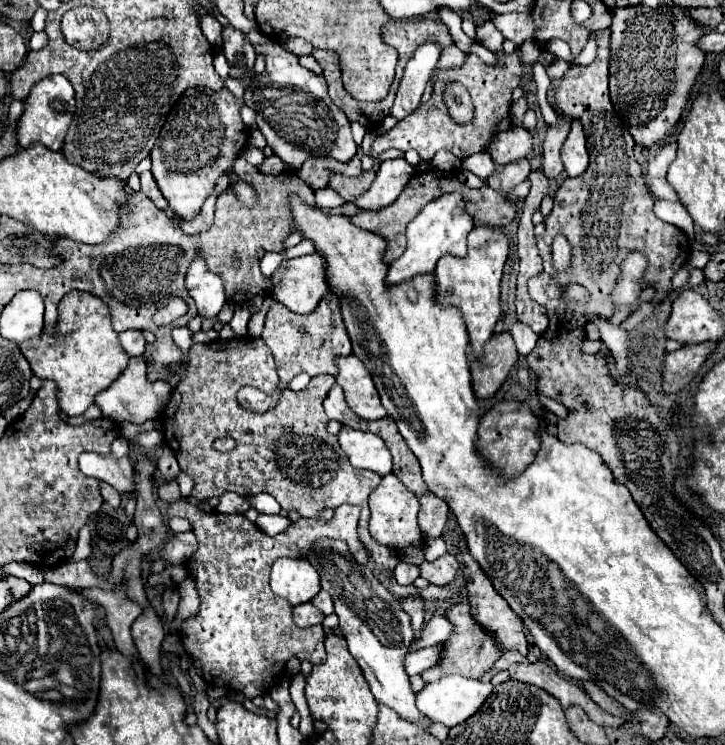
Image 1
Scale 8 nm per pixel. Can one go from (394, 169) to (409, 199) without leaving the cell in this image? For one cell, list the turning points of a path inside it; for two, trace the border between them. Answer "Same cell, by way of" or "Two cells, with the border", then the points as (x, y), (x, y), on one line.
Two cells, with the border (365, 210), (381, 210), (392, 205), (407, 186), (412, 174), (415, 174), (418, 170)

